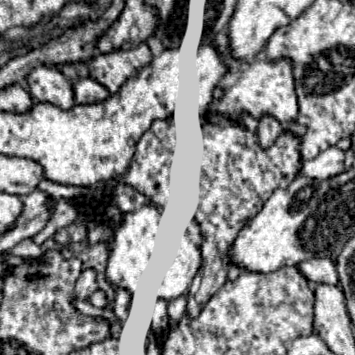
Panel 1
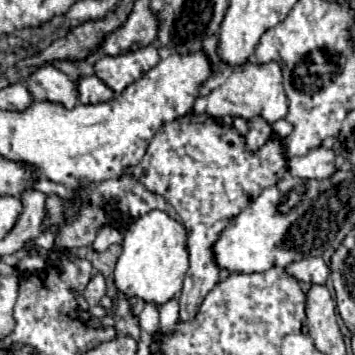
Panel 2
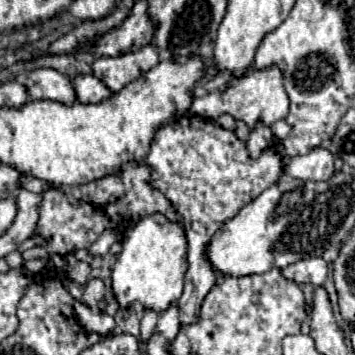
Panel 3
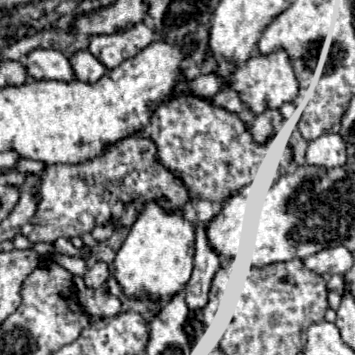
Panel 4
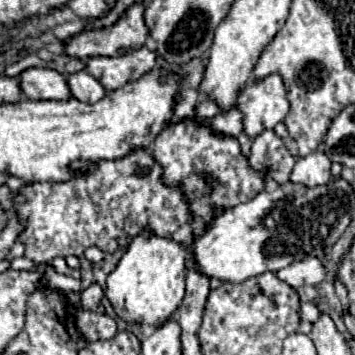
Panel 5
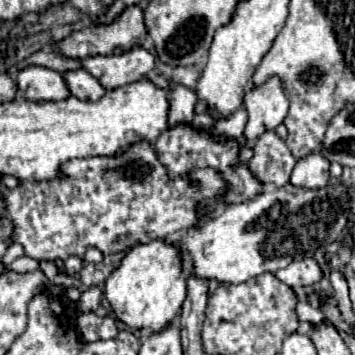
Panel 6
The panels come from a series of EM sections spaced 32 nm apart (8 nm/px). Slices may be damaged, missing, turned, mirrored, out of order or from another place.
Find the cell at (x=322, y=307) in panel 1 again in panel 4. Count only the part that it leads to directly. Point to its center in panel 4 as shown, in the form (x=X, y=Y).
(x=354, y=330)

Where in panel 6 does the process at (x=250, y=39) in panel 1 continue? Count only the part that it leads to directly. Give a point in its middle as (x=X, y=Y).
(x=238, y=47)

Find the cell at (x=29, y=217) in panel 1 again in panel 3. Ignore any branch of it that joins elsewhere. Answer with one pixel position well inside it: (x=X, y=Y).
(x=26, y=224)

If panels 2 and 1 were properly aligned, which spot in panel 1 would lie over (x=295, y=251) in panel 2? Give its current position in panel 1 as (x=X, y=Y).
(x=303, y=252)

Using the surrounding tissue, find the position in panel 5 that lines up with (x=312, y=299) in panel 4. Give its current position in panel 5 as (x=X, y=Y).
(x=288, y=311)

